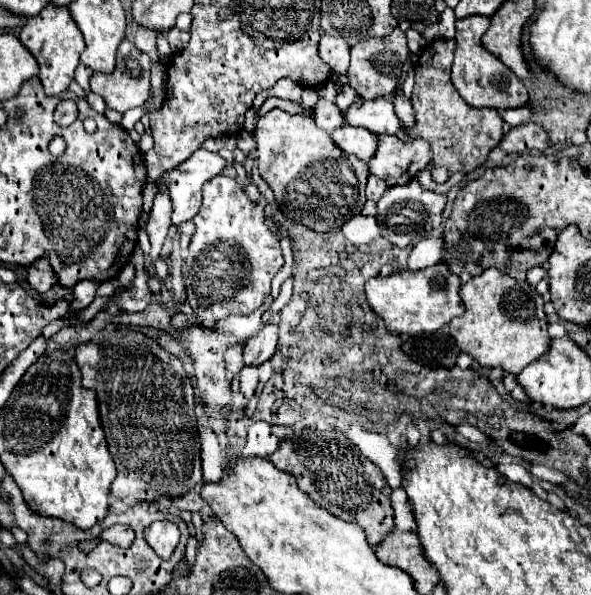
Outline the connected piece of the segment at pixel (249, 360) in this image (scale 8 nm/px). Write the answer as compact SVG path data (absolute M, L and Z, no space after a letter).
M268 322L254 338L250 338L244 346L244 364L246 366L260 366L274 356L278 342L278 324Z

